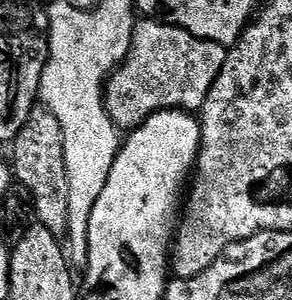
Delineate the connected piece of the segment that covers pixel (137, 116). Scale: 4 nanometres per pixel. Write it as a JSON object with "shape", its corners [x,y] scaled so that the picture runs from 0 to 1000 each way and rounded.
{"shape":[[[469,70],[452,157],[356,290],[356,347],[377,400],[414,437],[449,440],[545,367],[682,370],[719,293],[733,293],[777,183],[771,157],[695,140],[579,73]]]}

